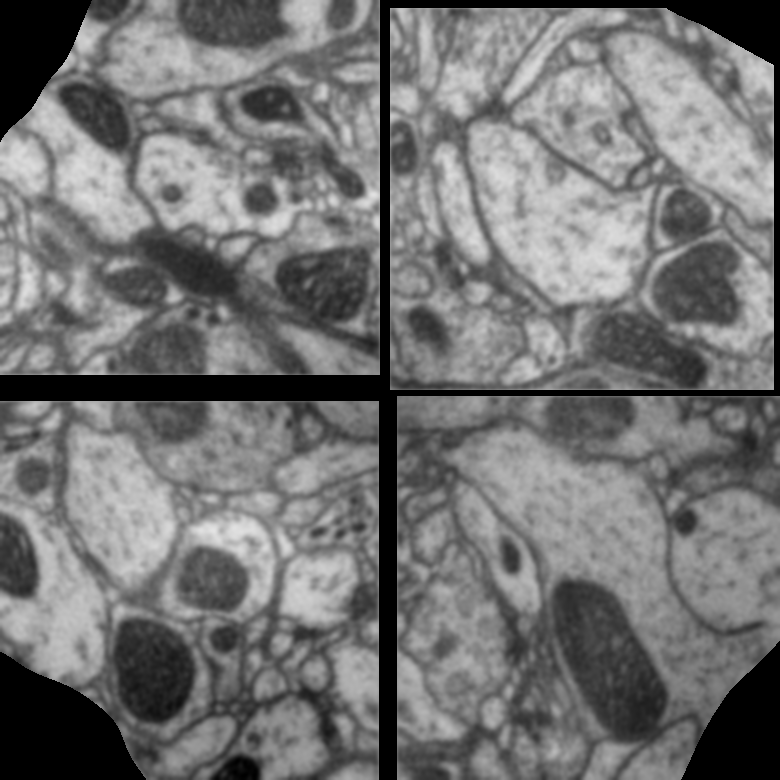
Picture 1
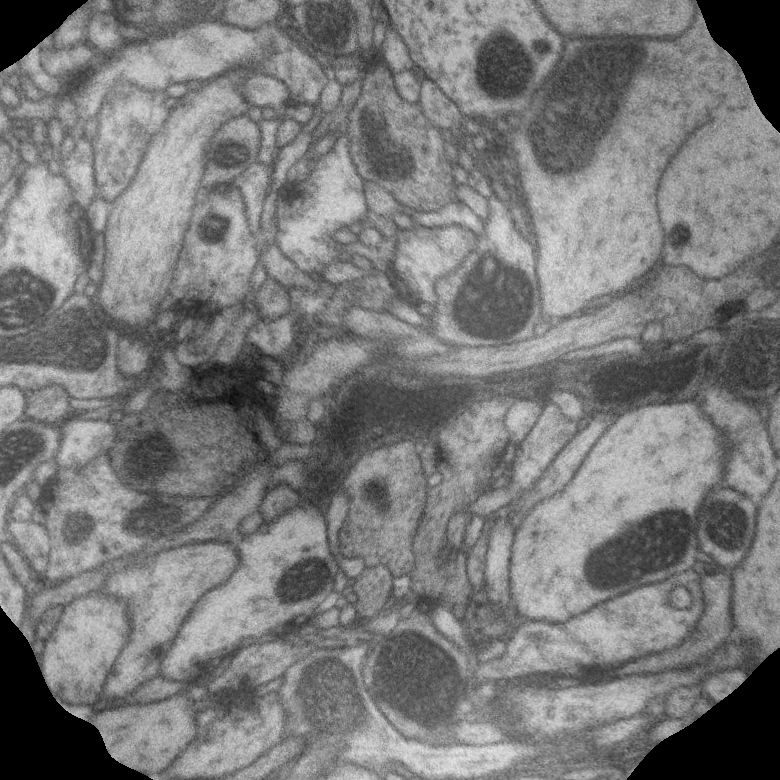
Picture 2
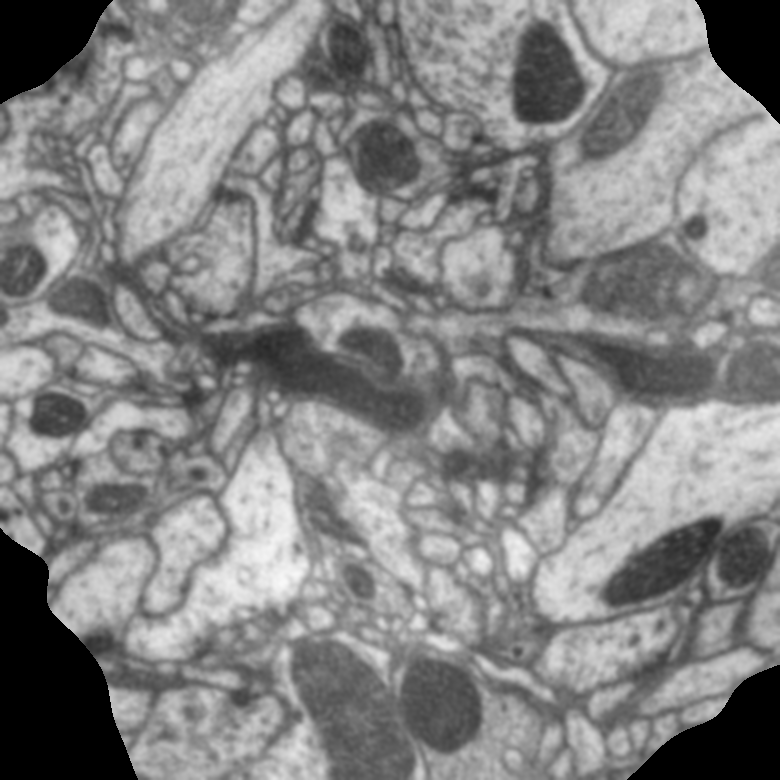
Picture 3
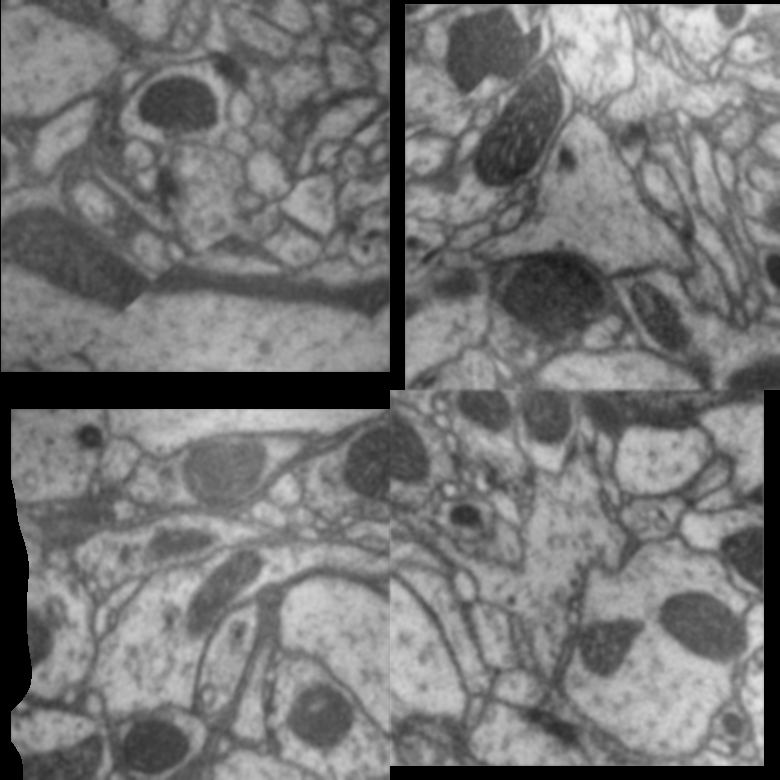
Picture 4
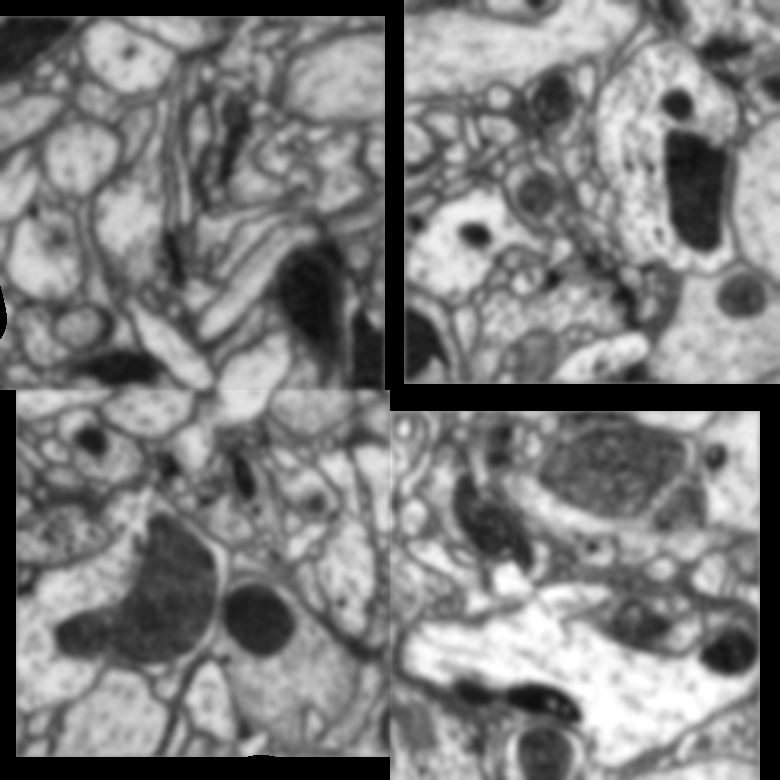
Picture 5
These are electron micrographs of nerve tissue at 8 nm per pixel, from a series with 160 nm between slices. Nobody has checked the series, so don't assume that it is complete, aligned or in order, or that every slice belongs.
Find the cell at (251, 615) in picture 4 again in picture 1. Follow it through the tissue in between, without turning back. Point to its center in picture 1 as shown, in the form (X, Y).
(683, 207)

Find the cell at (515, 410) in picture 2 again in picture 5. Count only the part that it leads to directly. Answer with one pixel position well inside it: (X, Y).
(413, 514)

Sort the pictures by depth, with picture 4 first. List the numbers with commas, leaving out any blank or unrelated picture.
4, 1, 2, 3, 5

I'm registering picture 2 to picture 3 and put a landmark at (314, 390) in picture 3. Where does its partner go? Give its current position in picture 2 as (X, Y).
(346, 403)

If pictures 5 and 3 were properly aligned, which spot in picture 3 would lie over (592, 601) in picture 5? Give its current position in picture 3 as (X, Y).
(680, 388)

